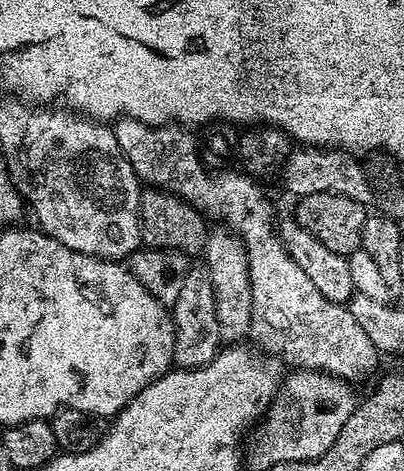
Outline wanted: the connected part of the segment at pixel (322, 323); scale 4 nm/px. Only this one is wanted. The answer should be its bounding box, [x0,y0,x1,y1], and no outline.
[112,116,379,384]

